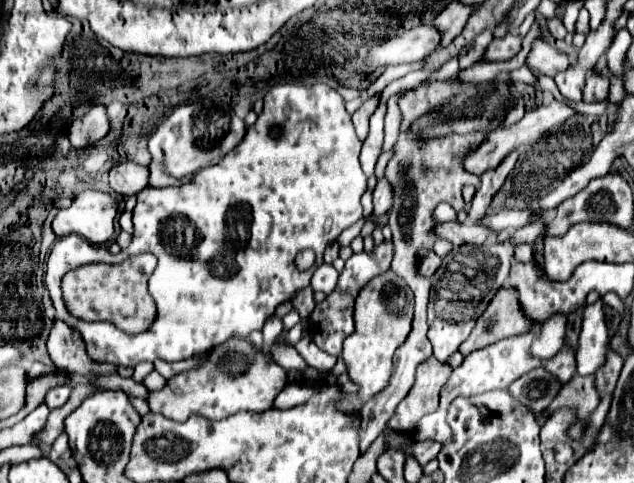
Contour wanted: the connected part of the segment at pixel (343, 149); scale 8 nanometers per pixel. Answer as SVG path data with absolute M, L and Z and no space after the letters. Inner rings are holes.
M317 83L317 85L311 85L311 87L303 87L303 85L277 85L273 87L265 97L265 107L259 115L259 119L247 129L247 135L245 139L229 153L225 155L225 159L221 159L221 163L213 165L213 167L207 167L207 169L201 169L199 173L195 173L195 177L191 179L191 183L185 183L185 185L179 185L179 187L163 187L163 189L155 189L155 187L147 187L143 189L139 195L137 195L137 207L133 209L133 223L135 223L135 233L133 233L133 241L129 245L129 249L125 251L127 255L141 255L141 253L153 253L157 257L157 267L153 271L153 274L148 281L148 291L151 297L155 299L157 303L157 317L153 321L153 325L149 327L149 331L143 331L141 335L129 335L117 327L113 327L113 323L105 323L105 321L95 321L95 323L89 323L89 321L81 321L77 317L73 317L67 309L65 309L65 303L61 299L61 277L83 265L83 263L109 263L109 251L105 247L95 247L91 243L87 243L85 239L81 239L81 235L67 235L67 237L61 237L51 255L49 255L49 261L47 261L47 275L45 275L45 283L49 287L49 293L51 293L51 301L53 301L53 307L55 307L55 319L63 319L67 325L71 325L75 331L81 333L83 341L85 341L85 349L87 349L87 355L95 361L109 361L109 363L115 363L115 365L121 365L121 367L135 367L137 363L141 361L155 361L155 359L163 359L163 361L183 361L183 359L189 359L189 357L195 357L199 353L205 353L209 349L213 349L215 345L221 345L225 343L229 337L249 337L249 333L253 331L261 331L265 321L275 313L277 305L289 301L297 291L305 289L311 281L311 275L315 271L315 267L319 267L323 263L323 251L329 243L333 243L343 229L351 227L355 221L359 221L363 217L363 207L361 207L361 195L365 193L367 189L367 179L365 179L365 173L361 171L361 163L359 163L359 153L361 153L361 141L357 139L355 135L355 129L353 129L353 123L351 123L351 115L345 111L345 103L343 103L343 97L329 85L323 85L323 83ZM273 127L279 127L281 129L281 135L279 137L273 137L271 135L271 129ZM303 249L313 249L315 255L317 255L317 261L311 269L307 271L297 271L295 267L295 255Z

